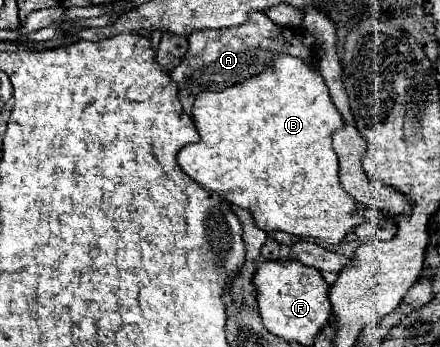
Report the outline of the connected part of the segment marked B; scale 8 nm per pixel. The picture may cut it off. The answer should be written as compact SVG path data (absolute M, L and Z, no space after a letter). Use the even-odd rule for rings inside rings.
M276 55L268 73L224 91L200 93L192 107L192 121L200 141L178 151L178 165L208 191L216 191L232 205L248 209L262 231L284 231L338 245L348 231L364 221L364 217L354 215L358 203L338 183L332 133L342 127L342 115L334 107L322 75L298 57Z

